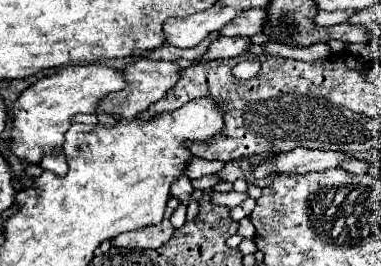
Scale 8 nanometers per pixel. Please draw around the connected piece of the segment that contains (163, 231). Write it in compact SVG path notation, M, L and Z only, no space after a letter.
M171 197L169 203L167 203L165 217L163 217L159 229L157 229L157 225L153 225L153 227L143 227L143 229L121 233L119 237L113 239L113 245L115 247L127 247L127 249L135 249L135 247L139 247L139 249L157 249L157 247L161 247L163 243L167 243L173 237L173 227L169 223L169 217L177 209L177 205L179 205L179 199Z

